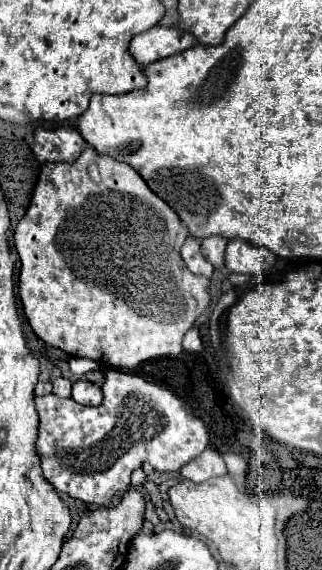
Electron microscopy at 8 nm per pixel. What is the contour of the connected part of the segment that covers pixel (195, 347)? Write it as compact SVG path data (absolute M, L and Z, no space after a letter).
M191 327L191 329L185 333L183 349L189 351L189 353L201 353L203 345L201 345L201 335L199 335L199 329L197 329L197 327Z

